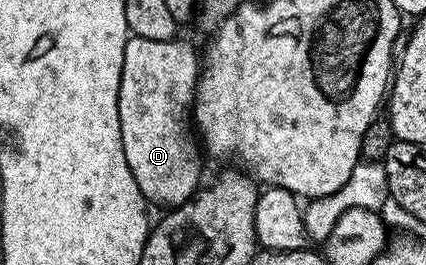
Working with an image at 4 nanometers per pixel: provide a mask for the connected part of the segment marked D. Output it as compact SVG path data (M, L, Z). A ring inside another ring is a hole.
M131 36L125 46L119 87L125 162L129 162L143 197L152 205L160 204L163 210L187 203L201 187L199 175L203 172L204 157L193 131L195 86L200 71L200 53L195 53L194 46L182 38L153 42Z

